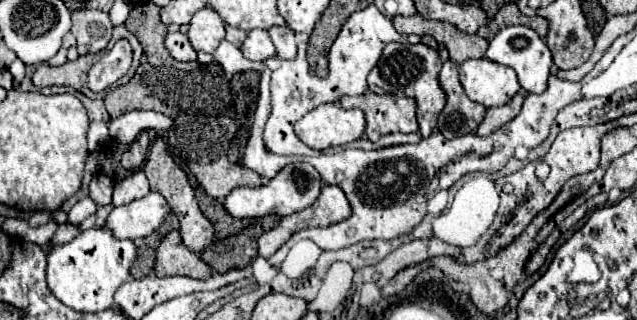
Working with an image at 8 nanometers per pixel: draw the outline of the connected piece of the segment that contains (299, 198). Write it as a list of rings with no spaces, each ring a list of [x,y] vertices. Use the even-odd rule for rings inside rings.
[[[295,162],[287,164],[275,178],[269,180],[269,184],[259,186],[259,188],[235,188],[225,200],[223,206],[225,210],[235,216],[235,218],[261,218],[267,214],[277,214],[277,216],[289,216],[293,212],[299,212],[313,204],[323,188],[319,172],[307,164],[307,162]]]

